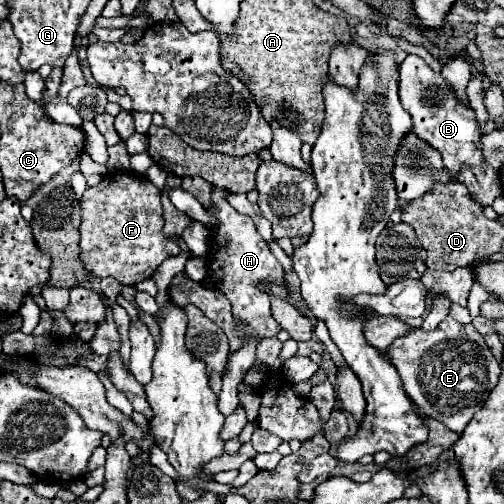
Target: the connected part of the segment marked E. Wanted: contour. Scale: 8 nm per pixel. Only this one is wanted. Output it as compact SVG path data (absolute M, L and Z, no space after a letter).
M450 315L432 333L412 329L412 333L408 333L406 337L396 339L388 347L388 357L396 365L400 377L402 377L404 389L408 391L408 397L412 401L416 401L416 407L426 417L432 417L432 419L444 423L448 429L452 429L456 433L462 433L464 427L468 425L468 421L482 409L484 401L488 399L490 391L494 389L494 385L500 379L500 363L494 359L492 351L486 347L484 337L474 329L474 325L462 325L462 323L454 321Z

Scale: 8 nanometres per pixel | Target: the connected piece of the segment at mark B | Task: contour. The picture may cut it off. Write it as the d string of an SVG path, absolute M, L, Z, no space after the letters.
M408 55L400 65L400 101L414 119L414 133L442 153L444 167L456 175L460 165L482 165L480 127L474 111L462 105L440 73L434 73L424 59Z

